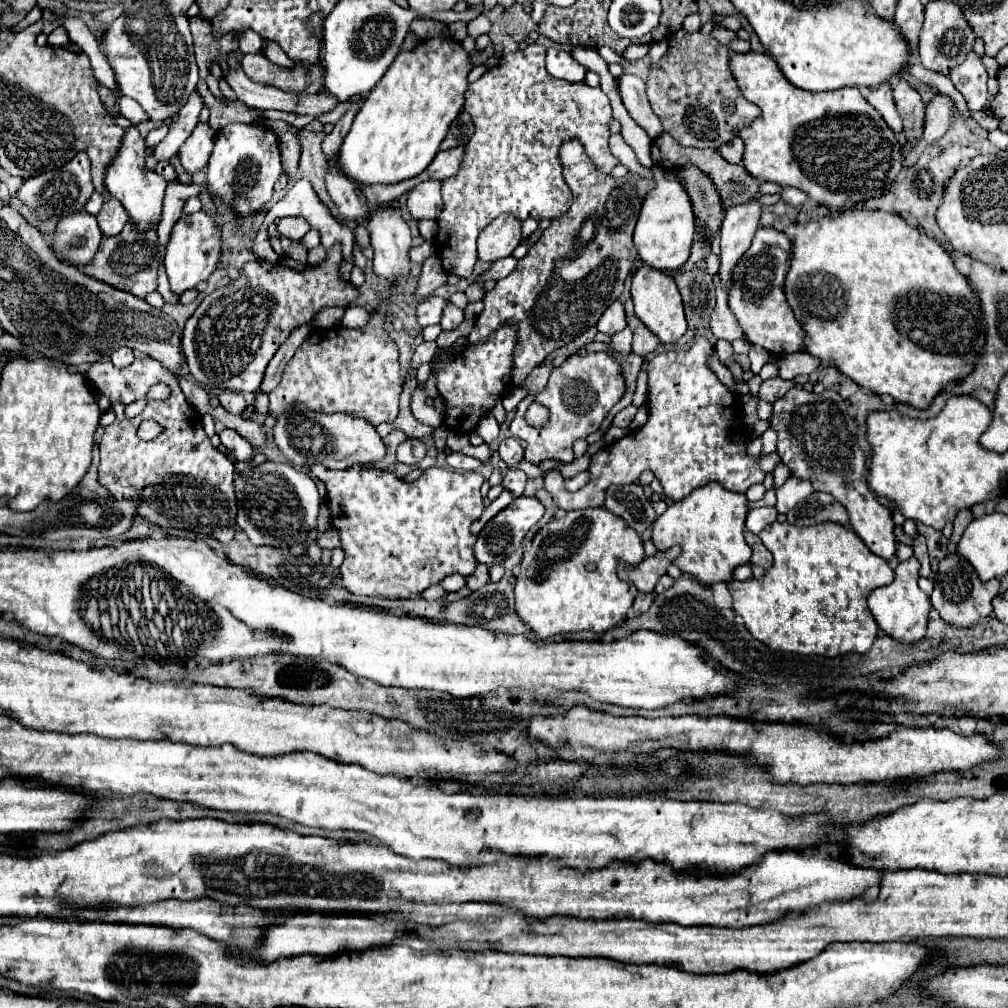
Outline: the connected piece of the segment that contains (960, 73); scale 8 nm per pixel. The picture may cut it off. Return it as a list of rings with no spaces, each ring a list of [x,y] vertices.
[[[970,52],[968,58],[950,72],[950,80],[956,90],[964,94],[970,112],[978,112],[984,108],[988,72],[976,52]]]

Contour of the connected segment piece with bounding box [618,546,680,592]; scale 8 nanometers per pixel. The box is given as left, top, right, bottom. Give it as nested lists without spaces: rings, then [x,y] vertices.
[[[680,546],[668,548],[664,552],[656,552],[654,556],[646,556],[636,566],[620,566],[618,576],[622,580],[632,580],[632,584],[640,592],[654,592],[654,586],[662,574],[666,574],[666,568],[680,556]]]

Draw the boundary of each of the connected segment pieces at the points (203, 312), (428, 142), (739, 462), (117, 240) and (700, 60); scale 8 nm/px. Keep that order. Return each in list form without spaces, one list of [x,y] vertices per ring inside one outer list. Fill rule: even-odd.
[[[340,246],[328,248],[326,258],[318,266],[306,266],[304,270],[292,270],[284,264],[270,264],[266,260],[246,262],[240,270],[240,276],[232,280],[228,286],[216,288],[210,296],[206,296],[184,326],[182,350],[194,380],[206,388],[254,394],[262,384],[264,370],[272,360],[272,356],[276,354],[278,346],[284,344],[286,338],[296,328],[308,324],[324,306],[348,308],[352,302],[356,302],[358,288],[352,282],[346,282],[338,276],[340,262],[342,262]]]
[[[430,38],[422,40],[414,50],[402,50],[392,62],[390,70],[368,92],[360,106],[348,136],[342,142],[338,166],[358,184],[396,184],[420,174],[440,150],[440,142],[446,138],[450,122],[460,114],[464,106],[464,94],[468,90],[468,74],[472,70],[470,56],[462,48],[462,42]]]
[[[698,338],[694,342],[694,346],[686,352],[684,350],[668,350],[668,352],[662,352],[656,358],[652,358],[648,362],[648,386],[650,386],[648,422],[640,430],[634,430],[634,432],[626,434],[622,440],[616,440],[616,442],[608,444],[606,448],[602,448],[600,452],[596,452],[592,456],[590,468],[588,468],[592,478],[578,492],[568,492],[562,484],[562,474],[558,470],[550,470],[544,476],[544,486],[552,494],[554,502],[562,510],[580,510],[580,508],[602,506],[604,504],[604,494],[606,494],[610,484],[632,484],[634,480],[638,480],[638,476],[644,470],[652,470],[654,476],[660,480],[664,492],[668,496],[672,496],[676,502],[686,498],[692,490],[702,488],[710,482],[718,482],[724,490],[738,492],[738,494],[746,494],[746,490],[750,486],[762,484],[766,474],[762,472],[760,464],[754,458],[748,456],[748,452],[746,452],[747,440],[744,440],[744,436],[740,436],[736,440],[737,433],[741,434],[745,429],[745,426],[743,425],[742,428],[741,424],[743,423],[743,406],[739,404],[738,407],[740,396],[730,392],[718,380],[718,376],[706,366],[706,360],[712,352],[714,352],[714,346],[708,344],[706,338]]]
[[[128,222],[118,236],[102,236],[98,252],[92,262],[82,268],[84,274],[104,280],[110,286],[130,292],[138,298],[146,298],[146,294],[158,288],[158,264],[160,264],[160,242],[156,236],[156,226],[150,230],[136,230],[134,222]]]
[[[702,32],[684,34],[684,38],[672,42],[668,52],[652,64],[648,76],[648,100],[662,120],[668,134],[680,142],[680,146],[694,148],[720,148],[728,144],[738,130],[742,130],[760,112],[754,104],[742,98],[738,84],[728,68],[730,50]],[[708,112],[714,122],[708,122]]]

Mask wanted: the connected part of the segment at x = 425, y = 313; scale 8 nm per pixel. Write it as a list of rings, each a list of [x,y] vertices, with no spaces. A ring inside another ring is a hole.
[[[430,296],[422,302],[416,304],[416,318],[420,326],[430,326],[430,324],[438,324],[442,318],[442,308],[444,308],[444,298],[438,296]]]

